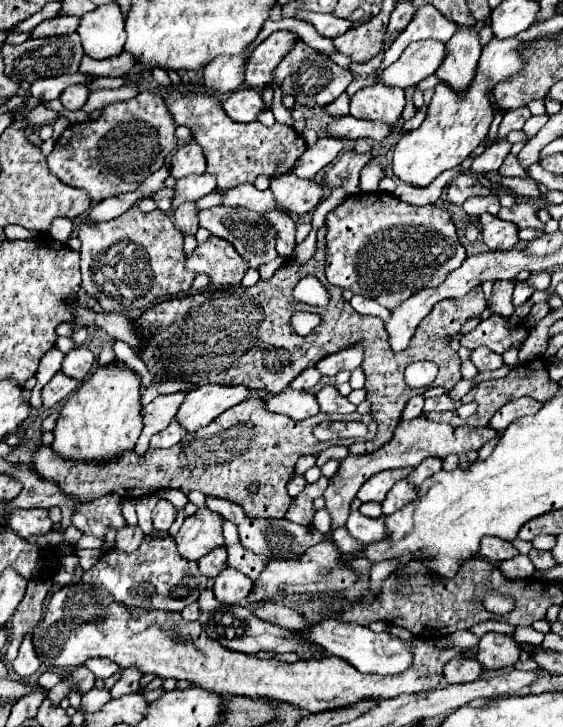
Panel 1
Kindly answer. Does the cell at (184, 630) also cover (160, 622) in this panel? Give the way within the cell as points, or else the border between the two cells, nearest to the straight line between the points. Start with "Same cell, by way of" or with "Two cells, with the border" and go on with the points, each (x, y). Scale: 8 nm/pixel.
Same cell, by way of (172, 626)

